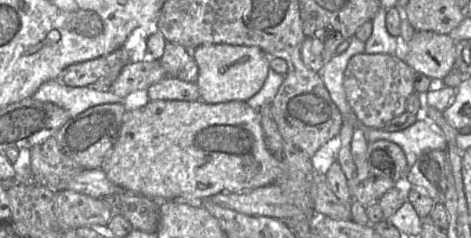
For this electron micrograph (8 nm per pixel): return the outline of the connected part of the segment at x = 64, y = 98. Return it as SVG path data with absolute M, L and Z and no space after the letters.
M56 80L42 83L31 98L63 108L70 118L74 118L85 110L97 105L121 103L128 109L133 108L136 102L136 106L141 106L149 101L145 98L145 93L141 96L121 98L109 90L99 91L93 87L68 87L58 83Z

